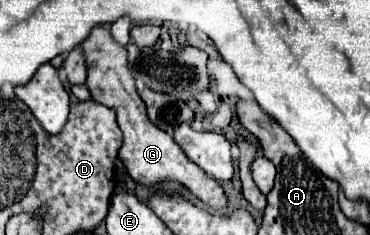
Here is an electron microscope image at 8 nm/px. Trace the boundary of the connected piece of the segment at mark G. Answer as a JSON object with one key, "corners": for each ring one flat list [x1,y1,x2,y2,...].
{"corners":[[96,27,80,47,84,49,84,55,86,55,86,65,88,65,86,85,92,93,92,99,102,103,104,107,114,109,118,115,118,127,122,129,122,135,124,135,118,159,124,161,128,175,146,187,152,187,164,179,180,181,184,187,188,187,198,199,202,199,210,207,214,207,214,209,226,207,226,195,224,195,220,183,214,181,212,177,208,177,198,165,188,161,188,157,172,141,172,137,150,123,144,101,140,99,134,77,128,69,128,61,126,61,128,51,120,43,114,41,110,31,106,27]]}

